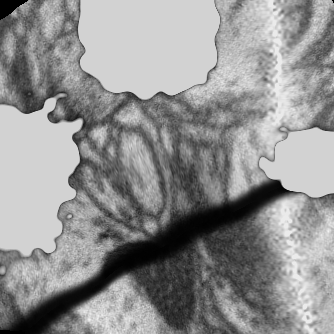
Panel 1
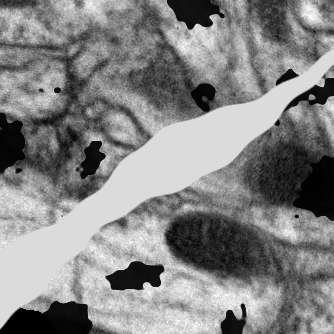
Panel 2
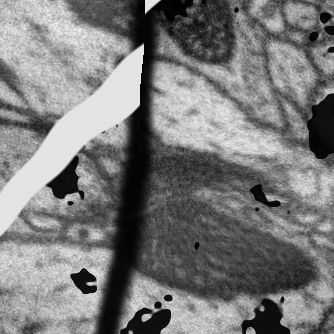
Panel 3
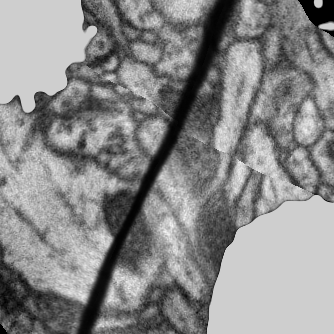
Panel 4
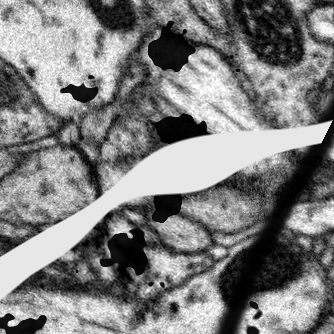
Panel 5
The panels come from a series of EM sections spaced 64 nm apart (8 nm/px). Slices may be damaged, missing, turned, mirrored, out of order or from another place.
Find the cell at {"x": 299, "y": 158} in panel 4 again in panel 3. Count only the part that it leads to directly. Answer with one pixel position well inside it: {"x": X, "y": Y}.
{"x": 294, "y": 68}

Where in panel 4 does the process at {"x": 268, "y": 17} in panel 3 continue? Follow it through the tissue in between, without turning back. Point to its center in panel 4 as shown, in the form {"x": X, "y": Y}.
{"x": 308, "y": 125}

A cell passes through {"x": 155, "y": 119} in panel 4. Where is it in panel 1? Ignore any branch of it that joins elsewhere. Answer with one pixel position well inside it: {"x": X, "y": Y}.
{"x": 144, "y": 180}

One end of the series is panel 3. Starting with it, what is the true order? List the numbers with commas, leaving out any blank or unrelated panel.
3, 1, 5, 2, 4

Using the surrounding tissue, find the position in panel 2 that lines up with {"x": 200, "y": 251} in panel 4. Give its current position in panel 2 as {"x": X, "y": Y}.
{"x": 277, "y": 201}

